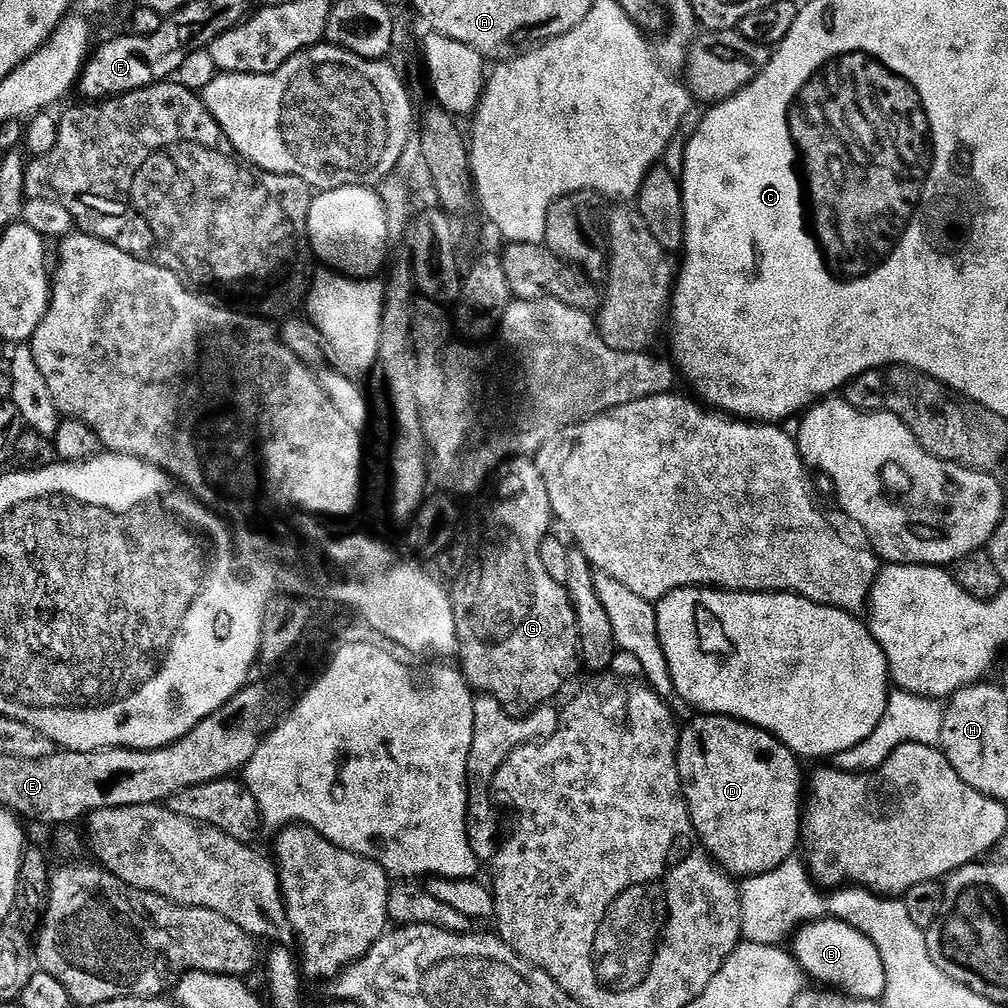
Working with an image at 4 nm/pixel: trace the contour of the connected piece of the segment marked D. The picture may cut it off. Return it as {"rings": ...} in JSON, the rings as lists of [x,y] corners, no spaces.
{"rings":[[[696,714],[688,725],[683,725],[676,757],[692,824],[713,861],[725,872],[736,878],[758,876],[774,871],[793,859],[795,852],[792,851],[796,844],[798,848],[802,840],[800,783],[803,780],[805,783],[806,776],[800,773],[801,761],[788,745],[772,733],[754,724],[746,724],[743,720]]]}

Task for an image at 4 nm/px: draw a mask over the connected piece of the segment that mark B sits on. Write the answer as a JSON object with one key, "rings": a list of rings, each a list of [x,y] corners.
{"rings":[[[823,918],[807,923],[795,933],[790,951],[805,977],[817,980],[817,985],[853,996],[856,1000],[884,1000],[886,966],[878,946],[866,934],[859,932],[847,919]]]}

